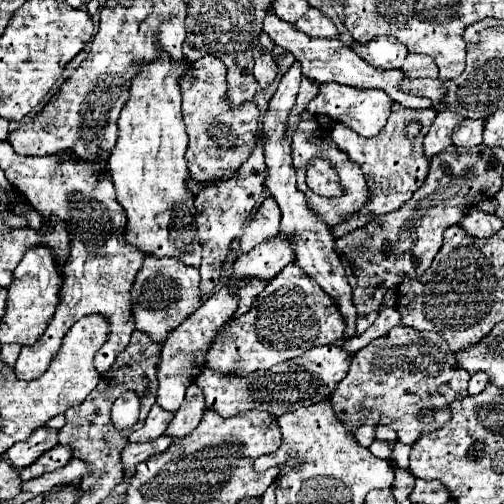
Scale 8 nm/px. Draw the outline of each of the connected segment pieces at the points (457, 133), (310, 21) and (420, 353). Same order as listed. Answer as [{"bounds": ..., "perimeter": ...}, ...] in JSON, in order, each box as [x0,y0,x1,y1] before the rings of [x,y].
[{"bounds":[452,120,484,148],"perimeter":[[[462,120],[462,124],[456,126],[452,134],[452,142],[464,148],[482,144],[482,126],[484,126],[484,120]]]},{"bounds":[296,8,338,38],"perimeter":[[[310,8],[298,22],[296,28],[302,30],[308,36],[316,36],[316,38],[338,38],[338,30],[334,26],[334,22],[322,14],[318,8]]]},{"bounds":[332,326,470,444],"perimeter":[[[394,326],[386,336],[372,340],[366,348],[358,350],[350,362],[350,370],[332,392],[332,408],[336,416],[346,424],[348,432],[354,432],[362,424],[386,424],[398,432],[398,440],[402,444],[414,444],[422,434],[428,434],[420,422],[416,422],[416,410],[424,406],[432,406],[440,412],[438,428],[450,422],[450,402],[468,396],[468,380],[470,374],[458,366],[454,354],[448,350],[448,344],[436,332],[420,332],[408,326]]]}]

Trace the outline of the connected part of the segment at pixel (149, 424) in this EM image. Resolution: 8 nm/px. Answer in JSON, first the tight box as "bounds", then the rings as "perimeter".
{"bounds":[128,404,174,442],"perimeter":[[[154,404],[146,422],[144,422],[144,426],[140,430],[134,430],[128,438],[128,442],[148,442],[148,440],[154,440],[154,438],[162,436],[172,418],[174,418],[172,412],[166,412],[158,404]]]}

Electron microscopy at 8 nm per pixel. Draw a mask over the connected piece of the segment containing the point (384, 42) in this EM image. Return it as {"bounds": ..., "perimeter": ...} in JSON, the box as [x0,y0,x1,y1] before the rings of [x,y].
{"bounds":[350,38,408,68],"perimeter":[[[372,38],[368,44],[356,42],[350,46],[360,58],[364,58],[374,68],[402,68],[404,58],[408,56],[406,46],[396,38]]]}

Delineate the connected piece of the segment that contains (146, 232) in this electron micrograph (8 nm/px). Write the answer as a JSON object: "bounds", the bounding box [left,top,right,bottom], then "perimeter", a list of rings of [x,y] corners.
{"bounds":[108,48,202,268],"perimeter":[[[162,48],[152,62],[136,64],[138,72],[130,86],[130,98],[118,120],[120,136],[108,158],[110,178],[116,188],[116,198],[126,210],[126,238],[144,254],[174,256],[186,265],[199,268],[202,246],[196,234],[194,196],[188,194],[184,182],[188,166],[184,150],[188,134],[180,110],[180,78],[186,72],[188,60],[176,62]]]}

